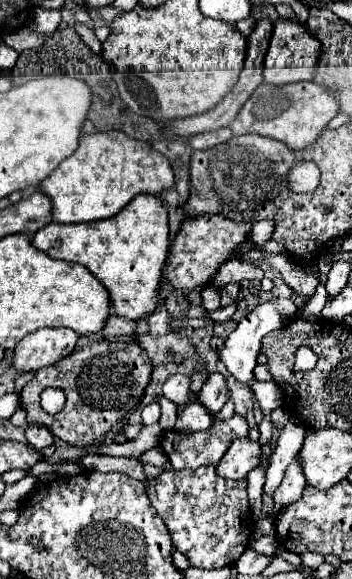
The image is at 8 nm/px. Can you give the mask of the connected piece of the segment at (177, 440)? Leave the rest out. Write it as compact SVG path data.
M233 414L229 420L221 420L221 422L215 420L211 424L211 428L205 432L193 432L193 434L181 434L181 432L173 432L173 430L163 432L159 444L175 470L181 470L181 468L197 470L199 466L215 466L227 452L229 444L239 436L247 436L247 432L249 432L247 420L239 414Z

